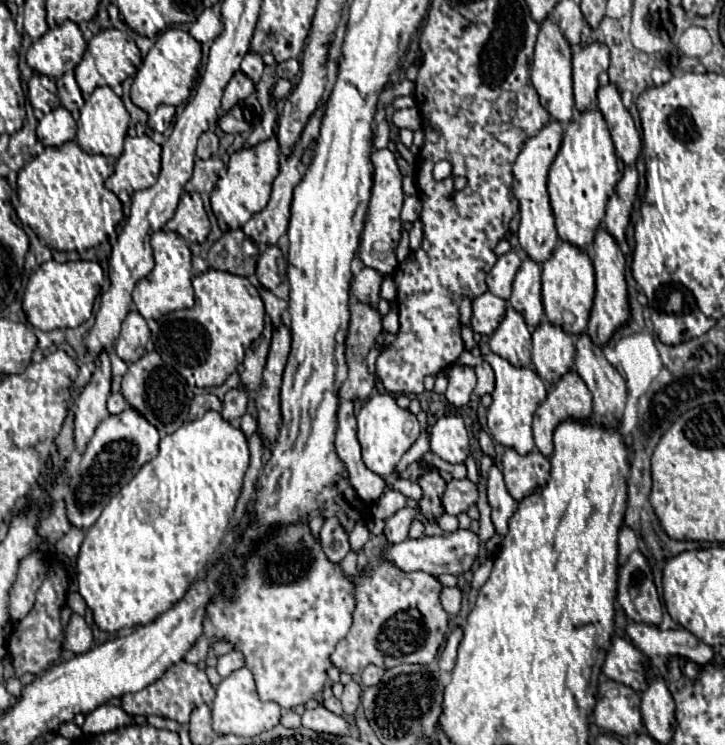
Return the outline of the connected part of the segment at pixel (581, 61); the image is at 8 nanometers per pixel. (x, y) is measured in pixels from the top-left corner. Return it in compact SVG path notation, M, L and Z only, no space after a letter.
M589 44L573 54L573 90L575 108L589 110L597 102L597 88L601 72L609 68L609 48L605 44Z

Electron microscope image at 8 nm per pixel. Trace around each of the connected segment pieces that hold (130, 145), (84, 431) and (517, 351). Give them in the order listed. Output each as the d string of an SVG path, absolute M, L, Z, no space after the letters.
M127 136L125 150L115 164L115 172L107 178L105 186L119 194L127 190L129 194L153 186L161 170L161 146L149 136Z
M101 352L99 360L97 360L97 370L89 382L89 386L83 388L79 400L77 400L77 406L75 406L75 450L77 452L85 452L97 424L109 416L107 412L107 398L109 398L109 392L111 392L111 362L109 362L109 354L107 352Z
M511 306L507 308L499 328L493 332L489 346L497 356L513 362L513 366L531 364L531 332L527 330L523 316Z

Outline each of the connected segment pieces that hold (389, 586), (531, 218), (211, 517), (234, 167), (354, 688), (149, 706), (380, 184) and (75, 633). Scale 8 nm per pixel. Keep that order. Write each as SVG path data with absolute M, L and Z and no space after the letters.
M381 562L377 568L353 578L353 584L357 602L353 610L353 626L331 654L331 662L339 672L359 676L369 664L389 670L397 664L431 664L435 660L437 650L445 640L449 620L439 600L443 584L435 576L425 572L403 572L401 568L393 566L393 562Z
M551 120L537 136L533 136L525 142L521 154L517 156L517 160L513 164L513 176L515 176L513 192L519 200L519 214L521 214L517 238L519 238L519 246L537 264L545 262L545 258L549 258L549 254L553 254L553 250L557 248L557 242L559 242L559 236L555 230L555 218L553 218L549 194L547 194L547 172L549 172L553 158L557 156L561 138L563 138L563 126L557 120Z
M213 410L161 438L159 454L149 460L117 496L111 498L97 522L87 530L77 556L75 572L79 594L91 608L93 620L101 630L117 632L127 626L149 624L183 598L193 578L209 566L225 536L247 468L247 438L239 428L233 428Z
M273 134L273 138L259 142L257 146L239 148L237 152L231 154L229 164L227 164L227 174L225 174L225 178L221 176L217 180L217 186L211 194L211 208L217 216L221 230L241 228L255 212L259 212L267 206L269 194L271 194L271 184L273 184L275 176L279 174L279 158L281 158L281 152L279 152L275 134Z
M351 680L349 684L345 684L345 690L343 690L341 698L339 698L341 704L343 704L345 714L353 714L357 710L359 698L361 698L361 686L359 686L359 682Z
M177 662L173 664L159 680L155 680L153 684L145 686L143 690L135 692L135 694L125 694L121 698L121 708L129 714L129 716L165 716L171 720L177 720L179 724L189 724L189 716L193 712L193 708L201 706L201 704L211 704L215 698L215 690L205 674L205 670L199 670L195 664L187 664L187 662Z
M389 148L373 150L371 154L373 162L373 190L369 200L369 210L365 216L365 228L361 234L361 248L359 256L365 266L379 270L381 274L393 274L397 268L395 248L401 238L401 206L403 206L403 188L401 188L401 172L397 166L397 158Z
M73 614L65 628L63 648L71 650L73 654L83 654L91 648L91 642L93 642L91 628L85 624L85 620L79 614Z

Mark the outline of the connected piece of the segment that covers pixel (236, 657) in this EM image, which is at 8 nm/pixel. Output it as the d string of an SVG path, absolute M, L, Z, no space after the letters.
M233 650L225 656L219 656L219 662L217 662L217 672L221 678L229 676L233 670L239 670L245 666L245 656L239 652L239 650Z

